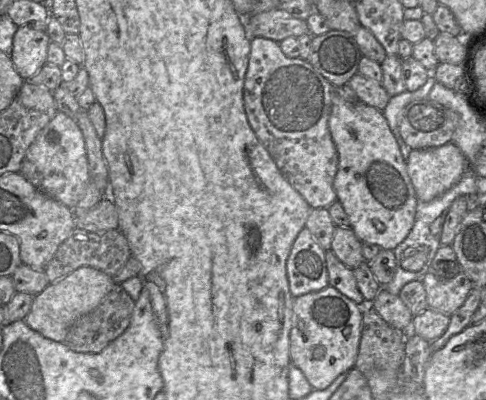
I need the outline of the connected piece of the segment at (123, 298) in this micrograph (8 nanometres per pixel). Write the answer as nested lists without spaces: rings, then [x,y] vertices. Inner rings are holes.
[[[115,283],[111,291],[91,312],[80,316],[70,327],[64,343],[75,352],[100,353],[129,326],[135,302]]]

